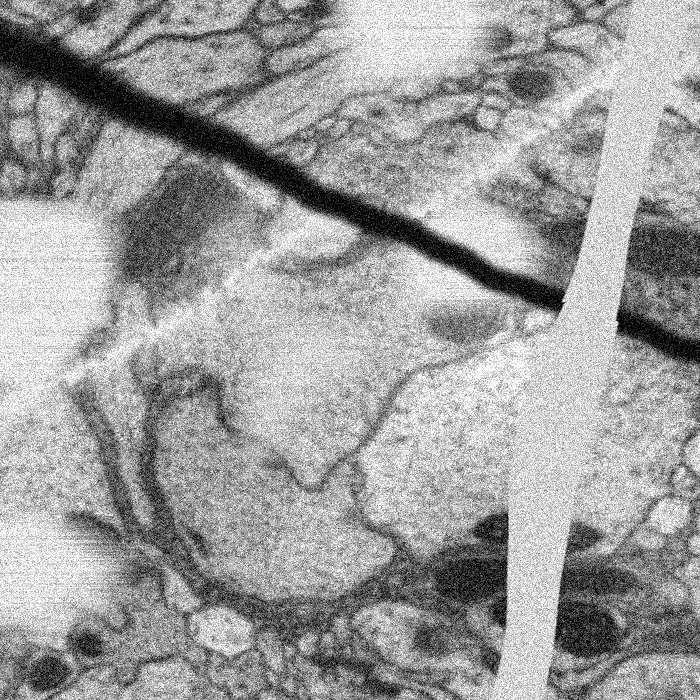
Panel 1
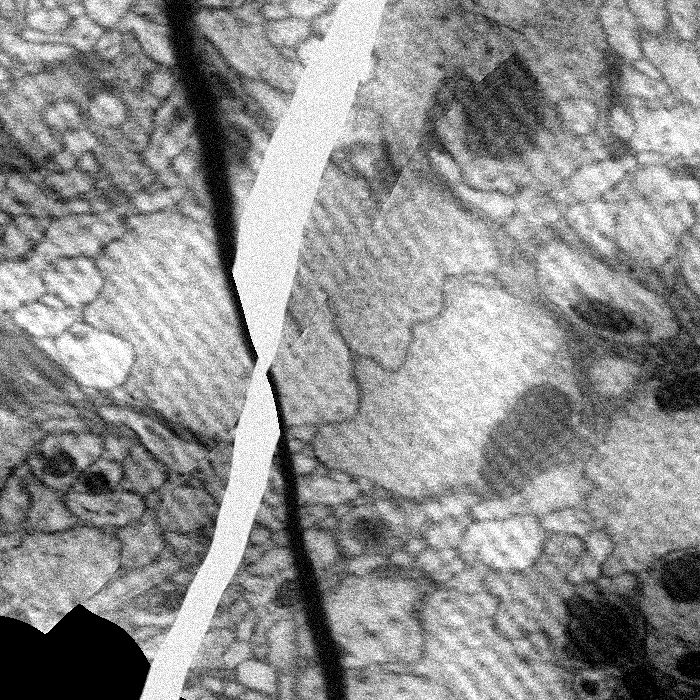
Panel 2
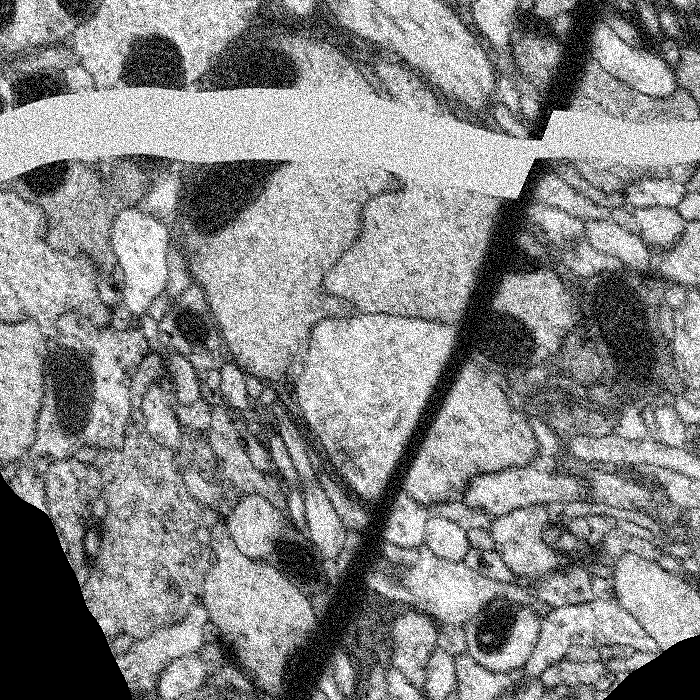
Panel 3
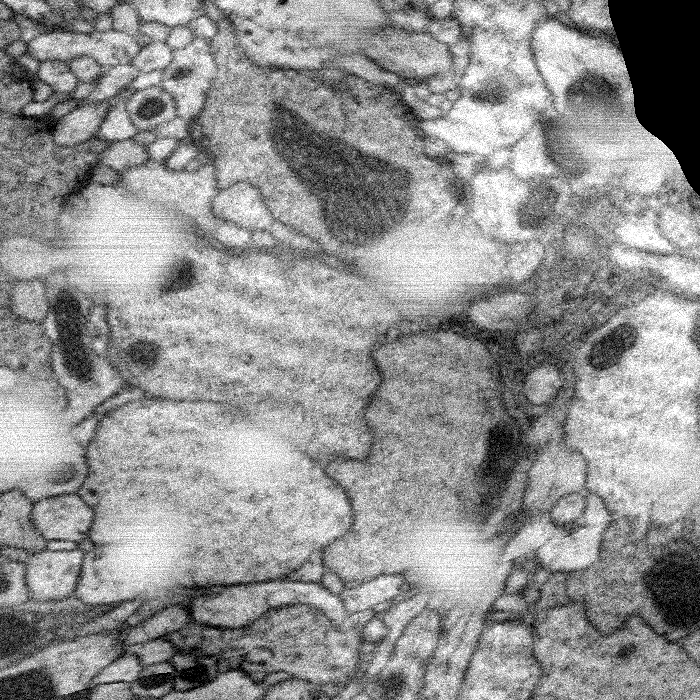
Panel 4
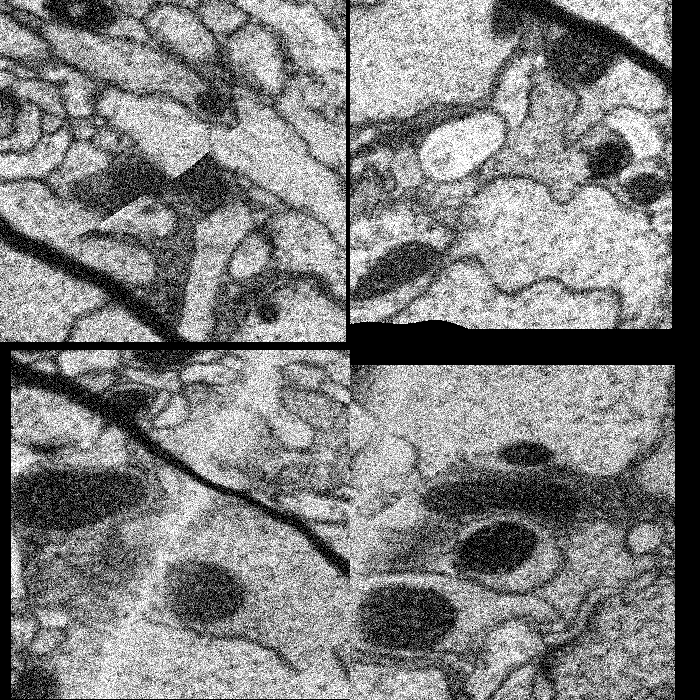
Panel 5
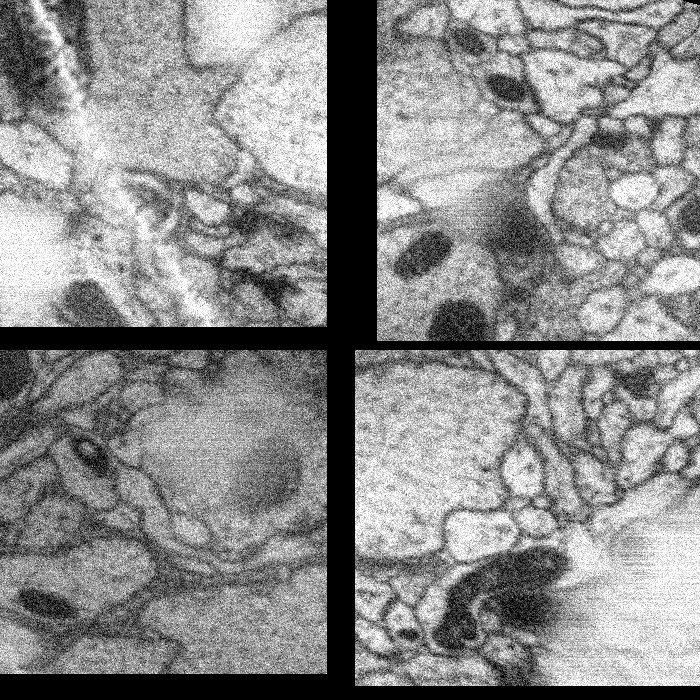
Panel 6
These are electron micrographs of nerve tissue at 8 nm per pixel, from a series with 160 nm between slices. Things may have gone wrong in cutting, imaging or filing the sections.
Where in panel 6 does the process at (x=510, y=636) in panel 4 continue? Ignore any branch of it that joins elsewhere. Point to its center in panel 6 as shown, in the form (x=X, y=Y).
(x=87, y=275)

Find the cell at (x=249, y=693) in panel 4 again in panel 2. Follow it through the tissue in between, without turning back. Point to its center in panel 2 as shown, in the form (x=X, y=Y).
(x=120, y=509)

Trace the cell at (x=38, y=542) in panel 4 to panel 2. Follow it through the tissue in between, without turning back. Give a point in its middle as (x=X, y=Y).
(x=24, y=231)

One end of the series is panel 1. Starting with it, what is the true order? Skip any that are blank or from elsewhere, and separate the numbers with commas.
1, 5, 3, 6, 2, 4

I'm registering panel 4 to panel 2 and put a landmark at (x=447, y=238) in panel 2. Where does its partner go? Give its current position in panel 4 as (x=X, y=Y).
(x=362, y=320)

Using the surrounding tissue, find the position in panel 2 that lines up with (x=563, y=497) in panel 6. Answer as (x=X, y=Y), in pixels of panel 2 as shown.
(x=21, y=273)

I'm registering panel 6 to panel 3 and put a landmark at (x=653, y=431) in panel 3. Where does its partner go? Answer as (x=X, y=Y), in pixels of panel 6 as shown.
(x=605, y=288)

